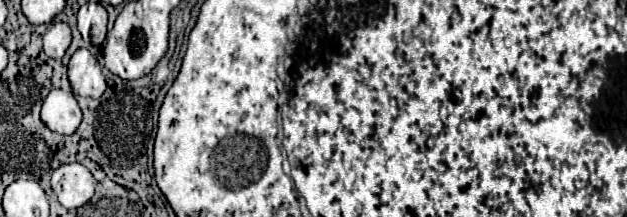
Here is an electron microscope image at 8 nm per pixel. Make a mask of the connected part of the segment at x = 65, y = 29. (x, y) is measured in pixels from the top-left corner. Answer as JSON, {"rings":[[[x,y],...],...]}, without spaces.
{"rings":[[[63,21],[51,23],[47,27],[47,33],[43,35],[43,51],[45,51],[45,55],[61,59],[69,45],[71,45],[71,29],[69,29],[69,25],[63,23]]]}

